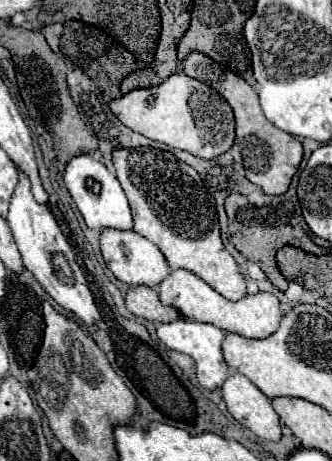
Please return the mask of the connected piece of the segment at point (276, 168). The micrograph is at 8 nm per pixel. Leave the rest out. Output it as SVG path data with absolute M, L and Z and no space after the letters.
M197 51L189 53L187 59L183 61L183 71L189 77L207 83L209 87L213 87L217 93L221 93L229 101L229 105L235 113L235 121L237 121L237 145L241 149L245 177L251 183L259 185L267 195L283 195L289 189L289 183L291 183L293 175L297 173L299 163L303 159L301 141L297 137L281 131L273 123L269 123L261 111L259 95L253 91L253 87L245 79L237 77L233 71L211 61L207 55L201 55Z

